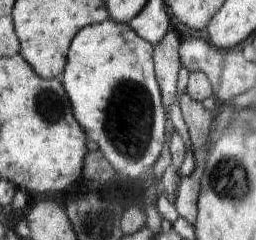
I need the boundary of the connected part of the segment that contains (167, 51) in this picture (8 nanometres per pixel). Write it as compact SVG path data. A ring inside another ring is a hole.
M168 30L165 36L152 46L154 74L159 82L159 88L161 88L165 112L167 112L168 106L173 104L173 100L176 100L177 74L182 66L179 58L180 43L179 34L175 30Z

